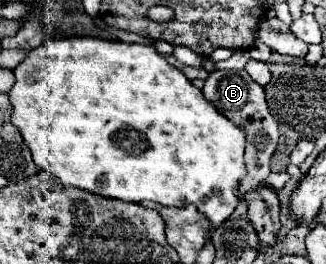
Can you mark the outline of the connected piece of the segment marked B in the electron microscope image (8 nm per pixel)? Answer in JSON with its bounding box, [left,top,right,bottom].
[203,69,279,195]

